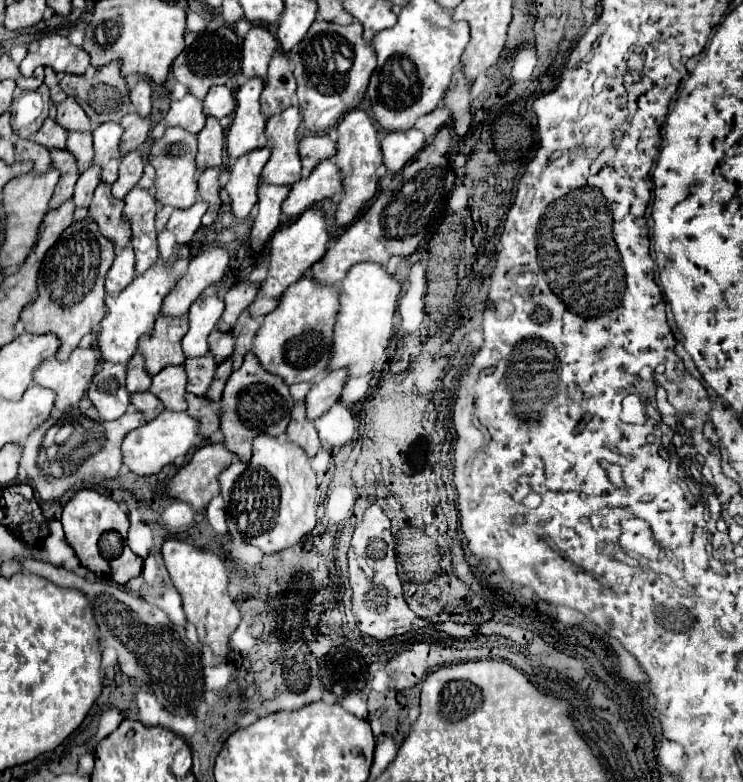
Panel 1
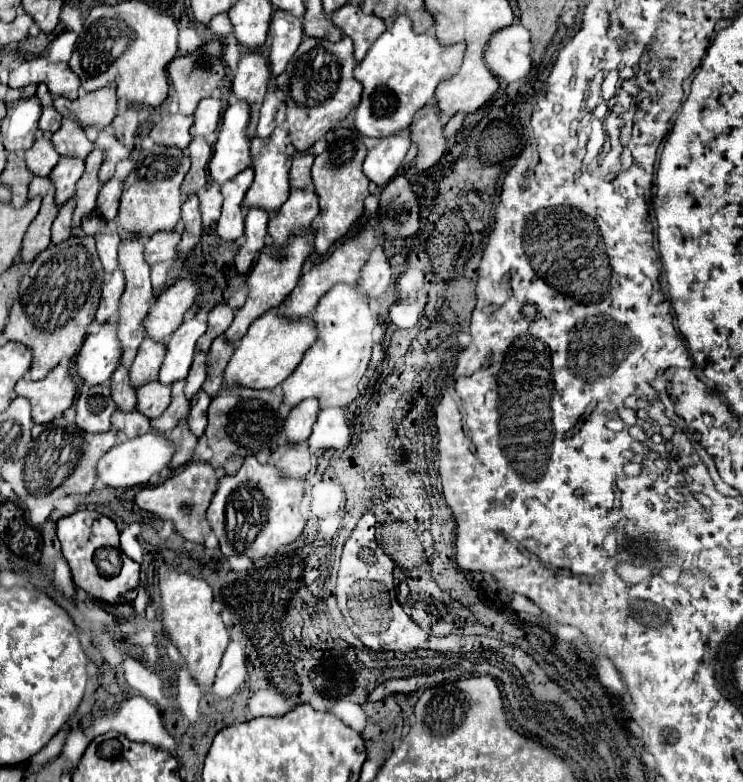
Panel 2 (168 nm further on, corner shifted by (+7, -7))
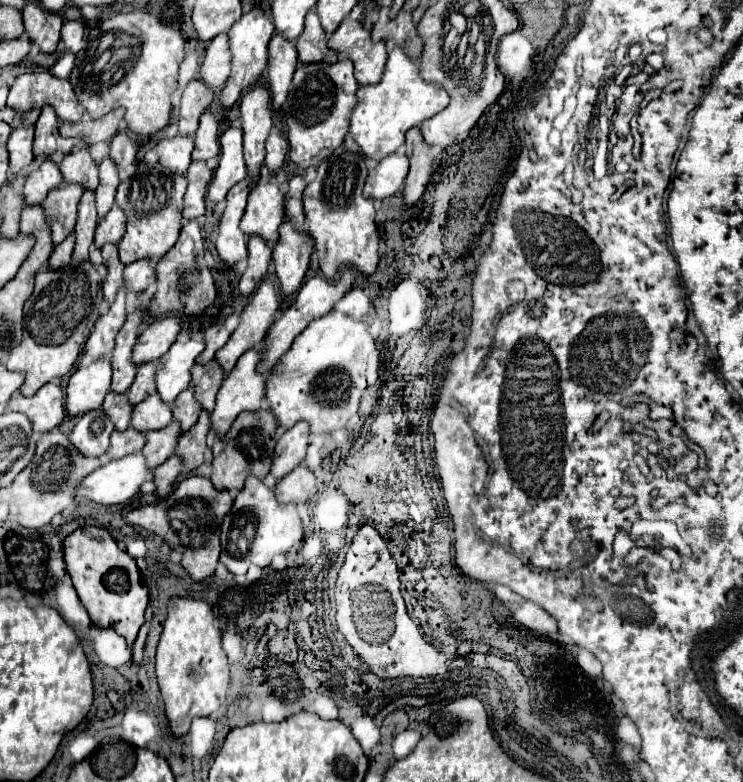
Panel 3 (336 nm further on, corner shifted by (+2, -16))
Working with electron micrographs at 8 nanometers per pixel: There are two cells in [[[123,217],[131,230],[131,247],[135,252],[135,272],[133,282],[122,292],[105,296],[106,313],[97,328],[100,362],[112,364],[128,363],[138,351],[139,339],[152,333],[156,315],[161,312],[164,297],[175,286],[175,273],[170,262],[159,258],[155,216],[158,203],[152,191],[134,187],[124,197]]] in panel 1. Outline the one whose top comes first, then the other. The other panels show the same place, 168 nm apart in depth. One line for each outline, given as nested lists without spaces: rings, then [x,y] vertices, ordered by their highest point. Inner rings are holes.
[[[134,187],[124,197],[123,217],[131,230],[135,272],[139,275],[159,260],[155,216],[158,203],[152,191]]]
[[[159,258],[152,268],[135,276],[134,281],[122,292],[105,296],[106,313],[97,328],[96,347],[100,351],[100,362],[126,365],[132,359],[138,351],[139,339],[143,335],[152,333],[156,315],[161,312],[164,297],[175,286],[174,275],[170,262],[164,262]]]

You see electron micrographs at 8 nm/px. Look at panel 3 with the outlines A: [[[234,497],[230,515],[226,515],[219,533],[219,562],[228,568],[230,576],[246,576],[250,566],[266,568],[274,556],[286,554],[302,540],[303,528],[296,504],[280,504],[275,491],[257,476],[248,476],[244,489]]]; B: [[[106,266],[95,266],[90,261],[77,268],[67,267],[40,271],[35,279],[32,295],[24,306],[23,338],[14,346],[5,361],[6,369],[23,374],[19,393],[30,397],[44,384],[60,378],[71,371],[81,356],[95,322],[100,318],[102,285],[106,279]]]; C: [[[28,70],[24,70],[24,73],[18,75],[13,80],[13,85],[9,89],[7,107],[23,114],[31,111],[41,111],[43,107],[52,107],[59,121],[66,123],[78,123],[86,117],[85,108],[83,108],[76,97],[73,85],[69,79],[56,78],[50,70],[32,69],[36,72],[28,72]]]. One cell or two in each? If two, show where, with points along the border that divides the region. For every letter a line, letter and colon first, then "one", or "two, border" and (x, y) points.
A: one
B: one
C: one

